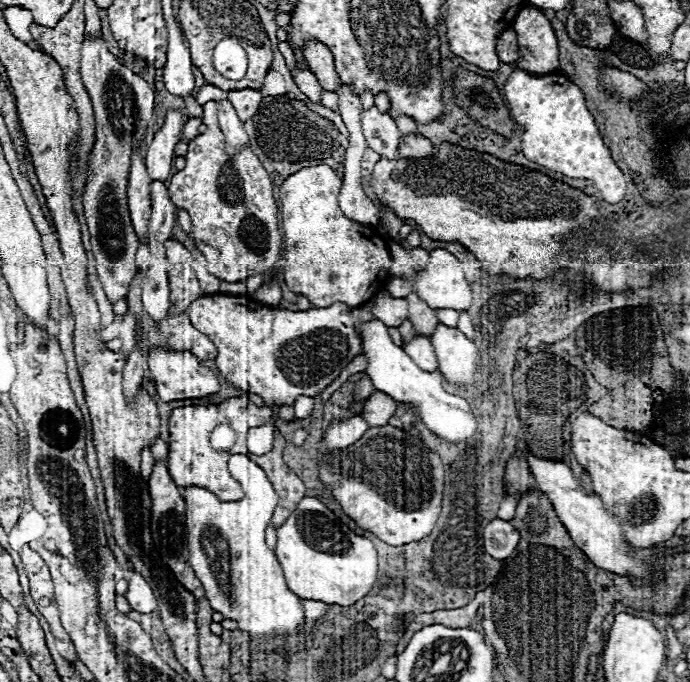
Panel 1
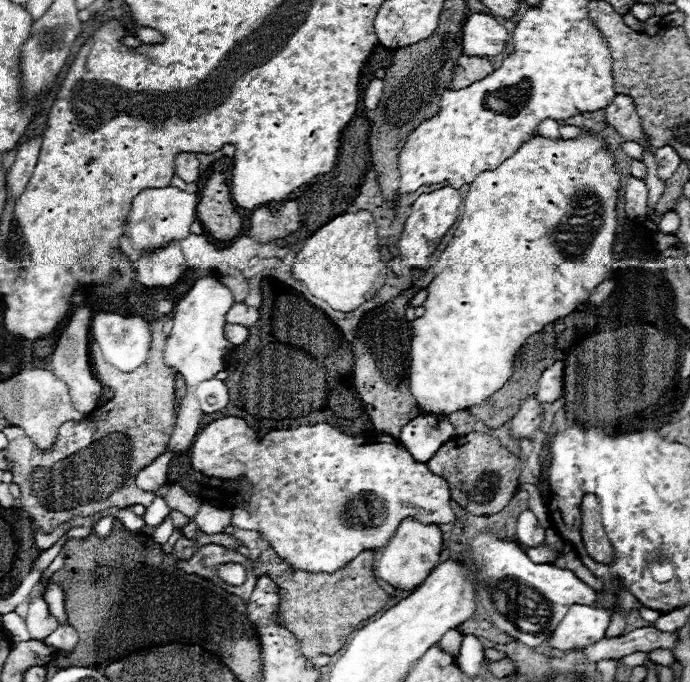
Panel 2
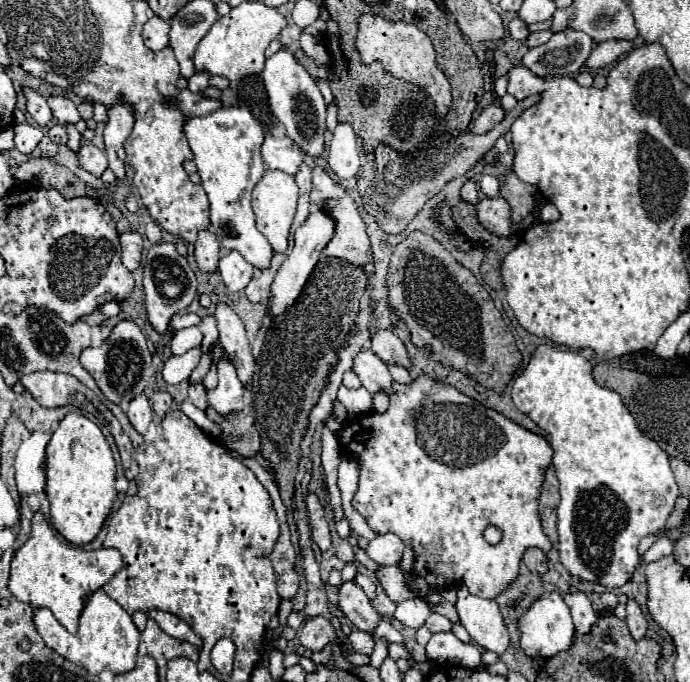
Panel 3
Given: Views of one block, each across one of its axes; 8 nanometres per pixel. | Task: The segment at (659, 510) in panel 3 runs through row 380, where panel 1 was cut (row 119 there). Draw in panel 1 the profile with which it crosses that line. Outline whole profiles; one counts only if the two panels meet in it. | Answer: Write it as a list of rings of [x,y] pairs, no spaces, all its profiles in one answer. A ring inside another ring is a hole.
[[[516,68],[506,84],[504,96],[514,122],[524,128],[522,152],[530,162],[570,178],[590,180],[604,202],[618,204],[626,194],[626,176],[614,162],[610,148],[604,144],[594,116],[586,108],[582,90],[572,84],[560,70],[548,74],[530,74]]]

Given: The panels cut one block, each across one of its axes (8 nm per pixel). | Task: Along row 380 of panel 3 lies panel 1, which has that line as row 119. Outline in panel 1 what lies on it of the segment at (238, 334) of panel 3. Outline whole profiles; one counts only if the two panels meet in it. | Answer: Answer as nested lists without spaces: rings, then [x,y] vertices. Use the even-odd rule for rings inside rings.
[[[230,90],[228,92],[228,100],[232,102],[232,106],[236,108],[236,114],[240,116],[240,120],[250,120],[256,114],[256,108],[262,100],[262,92],[260,90]]]

